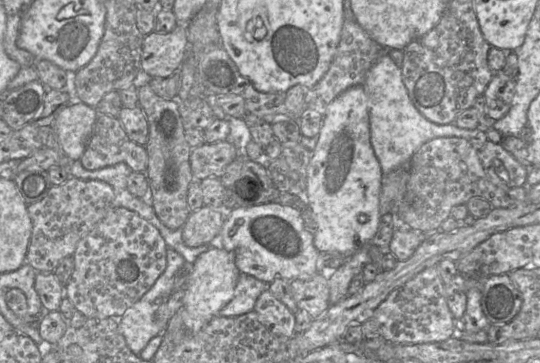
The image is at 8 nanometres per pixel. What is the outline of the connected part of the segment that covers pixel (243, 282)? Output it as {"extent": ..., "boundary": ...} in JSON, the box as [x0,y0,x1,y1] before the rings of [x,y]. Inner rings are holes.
{"extent":[219,274,268,317],"boundary":[[[240,274],[233,299],[223,307],[219,315],[238,317],[251,311],[261,293],[268,289],[268,284],[247,274]]]}

